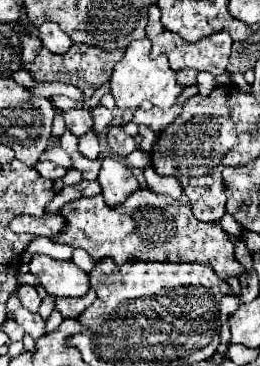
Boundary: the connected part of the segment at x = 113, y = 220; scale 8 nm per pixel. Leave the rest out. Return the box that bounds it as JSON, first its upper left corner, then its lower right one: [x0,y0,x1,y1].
[51,188,243,278]

